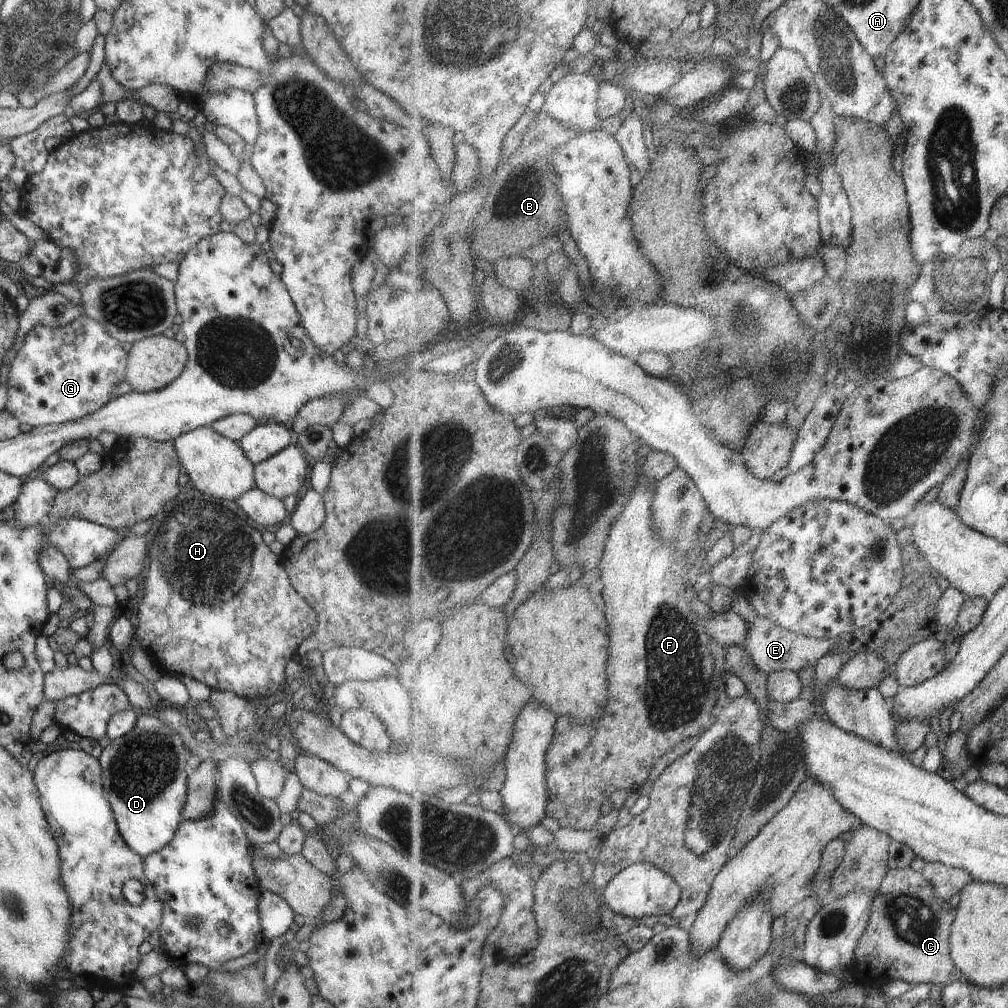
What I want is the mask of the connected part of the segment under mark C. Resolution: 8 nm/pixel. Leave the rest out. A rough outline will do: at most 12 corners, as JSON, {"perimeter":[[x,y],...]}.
{"perimeter":[[891,869],[851,967],[874,987],[964,980],[956,908]]}

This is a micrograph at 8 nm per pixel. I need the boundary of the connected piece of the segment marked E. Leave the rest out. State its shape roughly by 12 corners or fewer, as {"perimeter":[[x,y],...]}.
{"perimeter":[[743,592],[731,611],[751,626],[744,646],[766,675],[798,673],[840,637],[807,638],[761,618]]}

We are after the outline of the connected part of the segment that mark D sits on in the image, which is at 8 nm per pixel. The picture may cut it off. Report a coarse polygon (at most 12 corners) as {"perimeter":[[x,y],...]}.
{"perimeter":[[156,714],[97,759],[117,831],[141,858],[169,844],[187,752]]}

